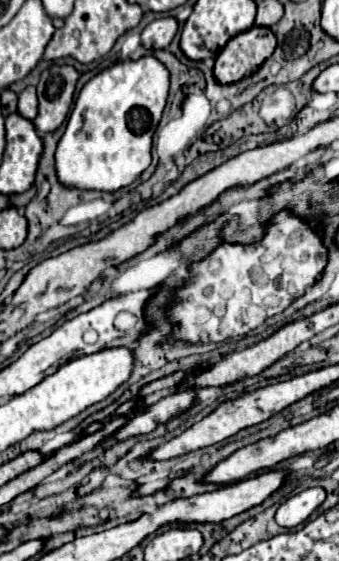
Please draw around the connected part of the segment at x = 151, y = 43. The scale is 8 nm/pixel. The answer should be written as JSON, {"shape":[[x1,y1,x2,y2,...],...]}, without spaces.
{"shape":[[162,17,152,21,150,25,146,25,146,29,142,31,142,45,146,49,166,49,170,45,170,41,174,39,178,31,178,21,174,17]]}

